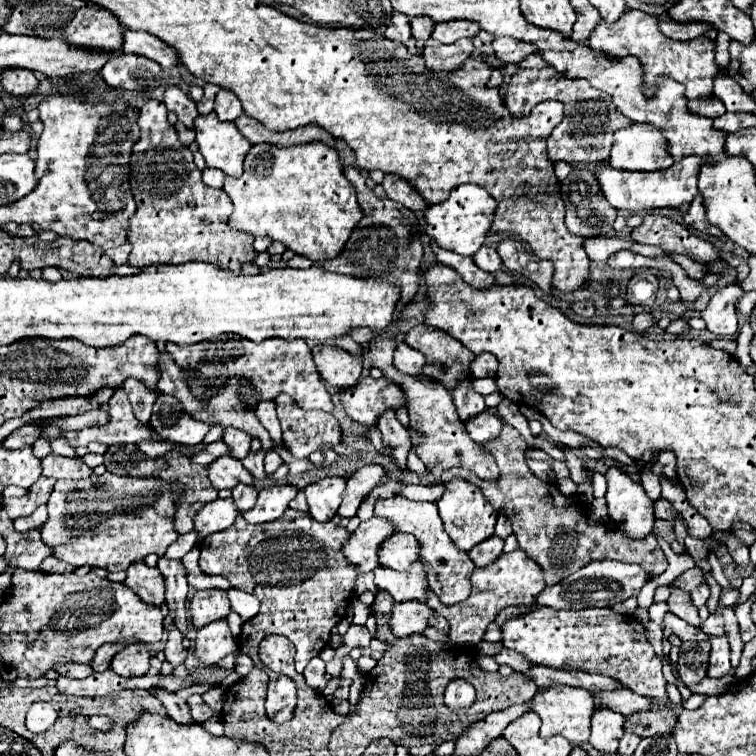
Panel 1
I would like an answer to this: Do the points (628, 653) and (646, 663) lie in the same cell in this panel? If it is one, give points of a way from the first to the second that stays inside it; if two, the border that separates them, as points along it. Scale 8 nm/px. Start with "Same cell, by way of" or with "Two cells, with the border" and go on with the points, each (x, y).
Same cell, by way of (636, 662)

